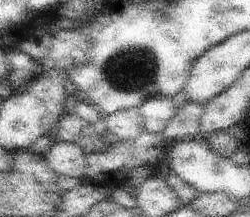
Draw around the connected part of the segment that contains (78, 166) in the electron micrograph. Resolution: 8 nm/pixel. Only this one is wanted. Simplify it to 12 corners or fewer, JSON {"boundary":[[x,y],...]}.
{"boundary":[[56,143],[46,161],[58,177],[82,181],[86,157],[76,143]]}

